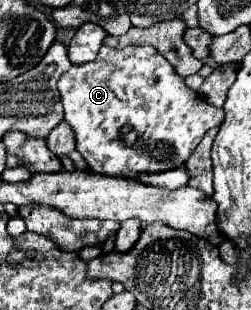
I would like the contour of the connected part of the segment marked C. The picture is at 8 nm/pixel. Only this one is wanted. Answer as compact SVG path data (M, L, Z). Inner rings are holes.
M103 46L93 62L85 62L83 66L73 64L69 72L61 76L57 88L65 108L65 120L77 138L77 150L89 168L99 174L137 178L141 174L159 174L183 166L207 130L223 122L223 108L211 106L193 92L153 46L127 46L121 50Z

